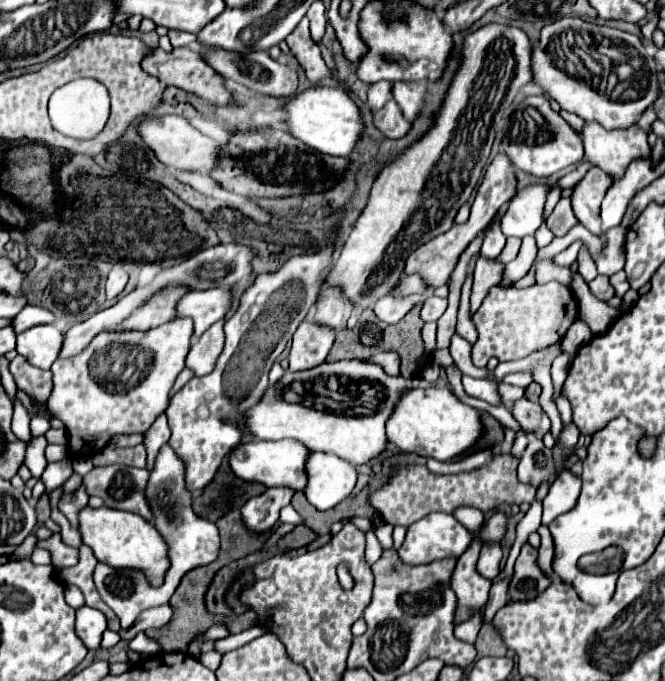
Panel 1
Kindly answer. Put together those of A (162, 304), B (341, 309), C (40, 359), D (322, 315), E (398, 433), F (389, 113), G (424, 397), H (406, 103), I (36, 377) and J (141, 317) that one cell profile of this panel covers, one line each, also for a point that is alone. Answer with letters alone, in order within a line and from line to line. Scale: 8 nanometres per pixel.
A J
B D
C
E G
F
H
I

